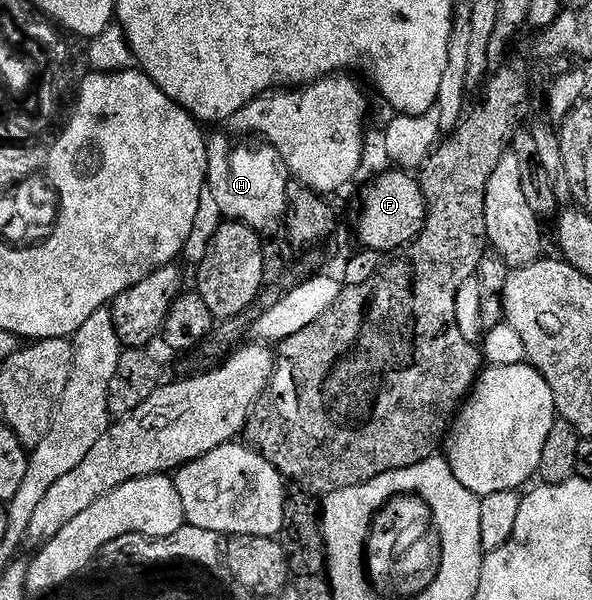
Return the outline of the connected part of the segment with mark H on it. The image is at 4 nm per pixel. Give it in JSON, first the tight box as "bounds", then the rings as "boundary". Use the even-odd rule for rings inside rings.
{"bounds":[206,136,290,234],"boundary":[[[224,136],[211,137],[208,140],[208,183],[206,188],[210,196],[216,199],[216,208],[224,215],[225,221],[236,220],[239,224],[250,226],[255,232],[267,234],[285,223],[290,173],[282,154],[278,154],[278,150],[274,150],[266,142],[240,143],[244,144],[235,148]]]}

